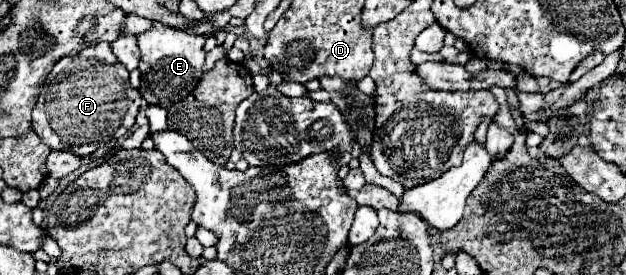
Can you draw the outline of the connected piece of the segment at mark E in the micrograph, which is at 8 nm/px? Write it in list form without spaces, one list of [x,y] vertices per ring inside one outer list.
[[[153,23],[151,31],[145,31],[137,37],[137,45],[141,49],[141,89],[139,93],[143,99],[151,105],[159,105],[163,109],[169,109],[173,103],[185,99],[199,83],[203,75],[203,63],[205,63],[205,37],[193,35],[189,31],[173,29],[163,23]]]

